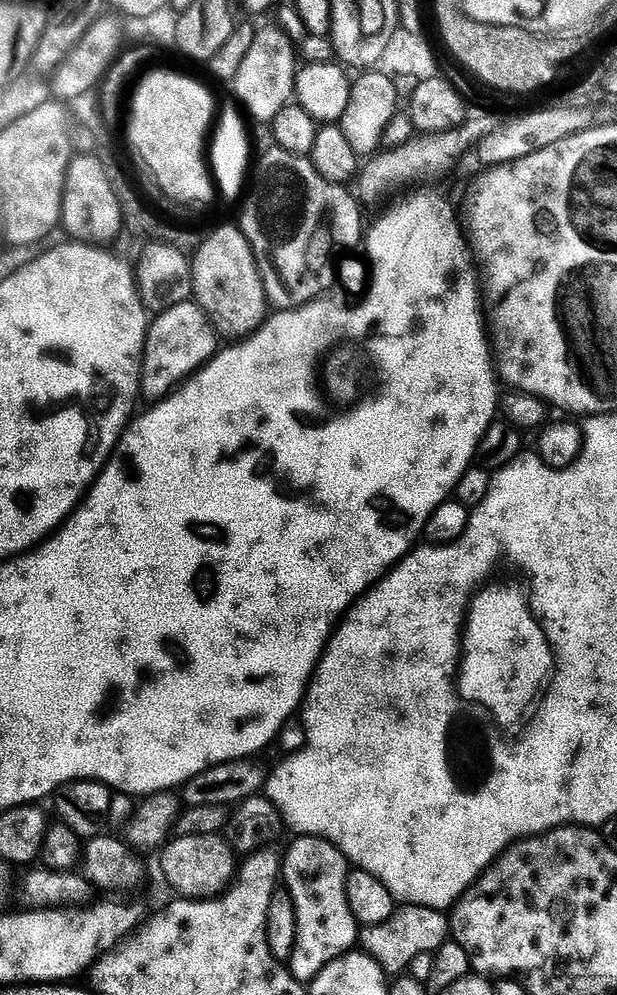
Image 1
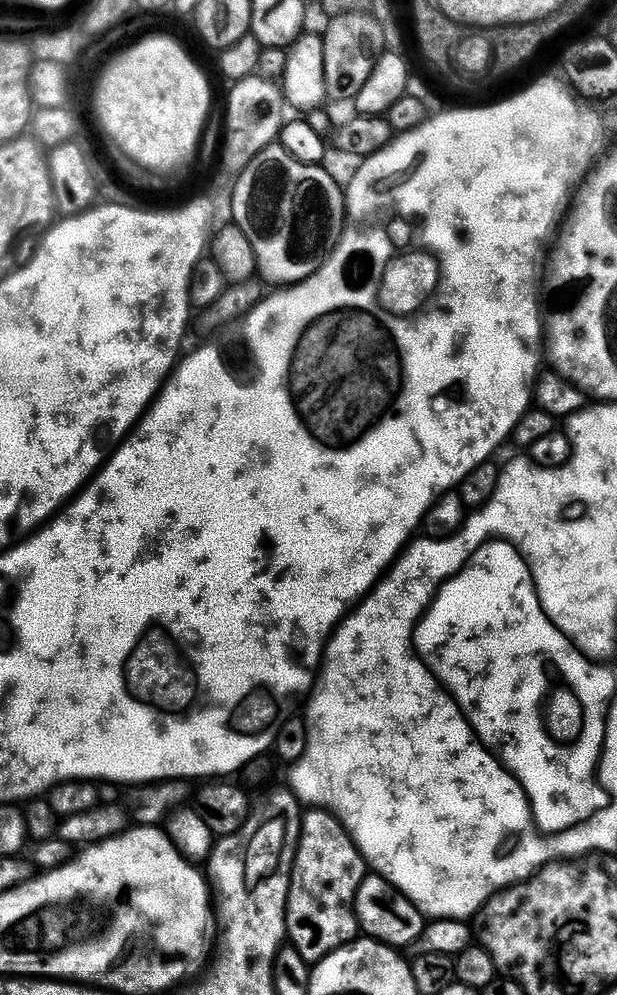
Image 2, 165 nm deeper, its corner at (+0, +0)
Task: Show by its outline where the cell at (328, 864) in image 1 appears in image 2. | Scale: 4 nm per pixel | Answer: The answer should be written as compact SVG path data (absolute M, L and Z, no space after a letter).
M323 810L305 811L300 821L300 845L296 847L296 861L292 867L286 936L291 947L296 948L298 954L302 954L309 966L319 964L321 960L334 954L334 950L345 948L357 939L356 895L365 875L364 855L358 850L358 846L350 838L339 818Z

